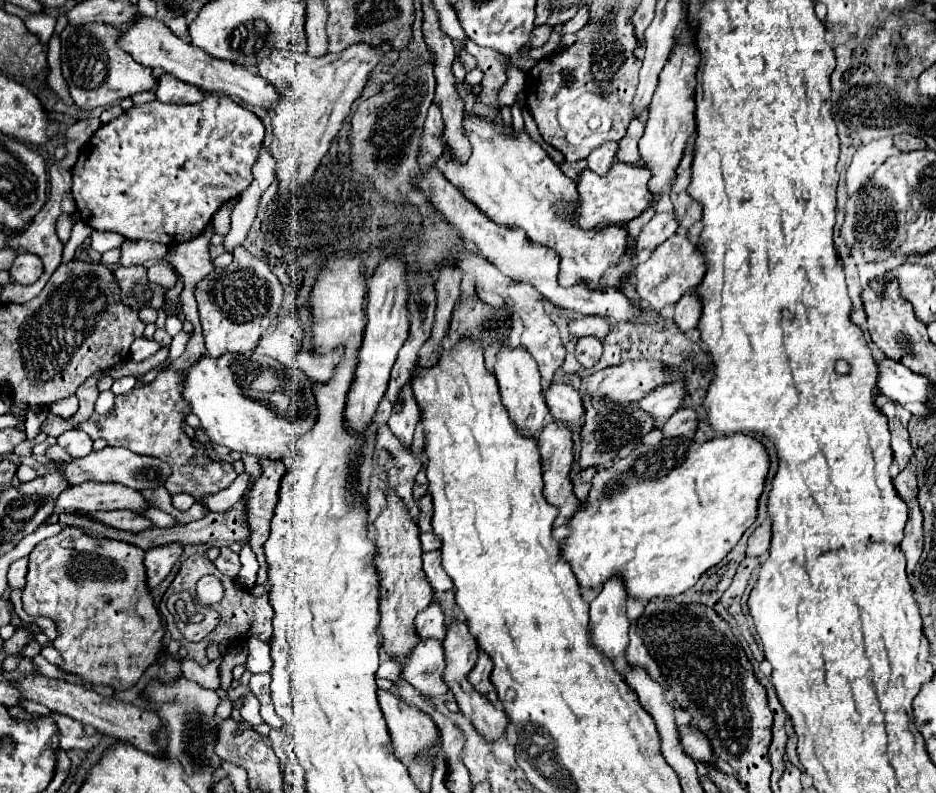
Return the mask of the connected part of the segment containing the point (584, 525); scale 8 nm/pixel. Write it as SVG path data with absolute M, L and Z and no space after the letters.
M746 434L722 436L722 438L708 440L704 444L694 444L690 438L664 438L656 446L640 446L632 454L628 454L620 462L616 462L614 466L596 472L596 476L592 478L592 488L590 488L588 498L584 502L580 502L576 514L568 522L570 536L566 538L560 554L572 566L572 570L574 570L574 574L576 574L582 588L596 588L598 590L598 588L604 586L604 582L608 578L620 576L630 598L648 602L652 598L678 596L678 594L686 592L688 588L692 588L708 568L716 566L736 546L736 542L748 530L748 526L756 520L756 504L758 504L758 498L760 498L762 490L764 490L766 472L768 472L768 454L766 454L764 446L758 440L754 440L754 438L746 436Z

